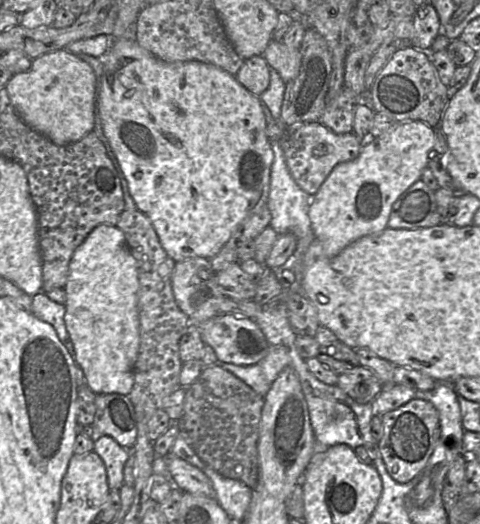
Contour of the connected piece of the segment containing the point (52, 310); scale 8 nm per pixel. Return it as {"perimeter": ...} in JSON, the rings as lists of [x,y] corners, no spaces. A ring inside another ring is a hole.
{"perimeter":[[[44,291],[33,295],[31,313],[54,327],[62,344],[68,352],[73,354],[74,360],[77,360],[73,343],[64,321],[65,311],[65,305],[52,301],[46,296]]]}

